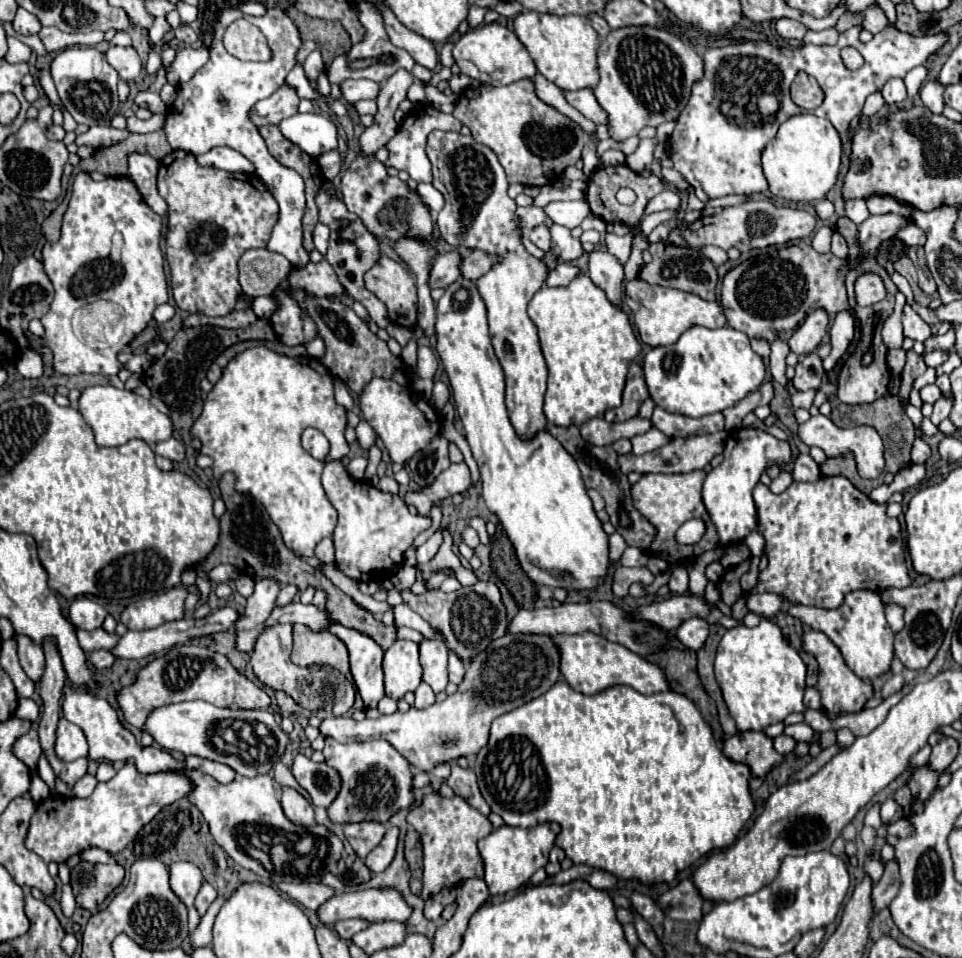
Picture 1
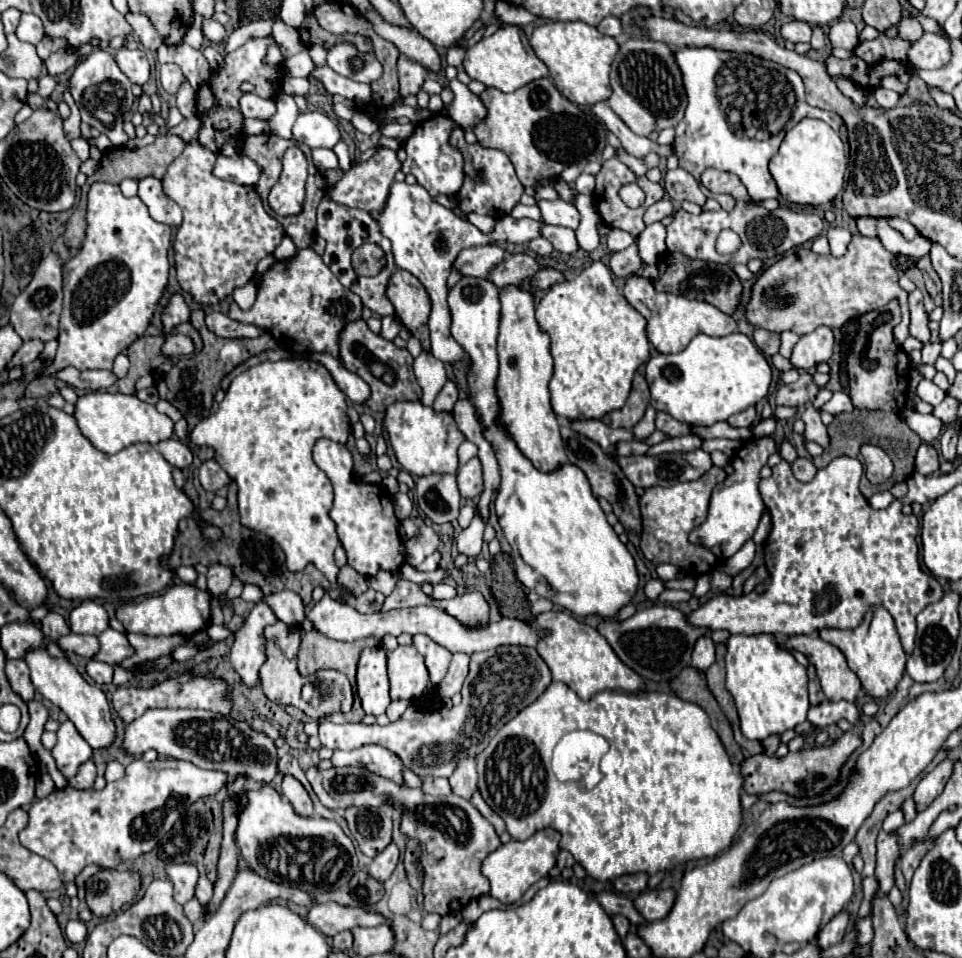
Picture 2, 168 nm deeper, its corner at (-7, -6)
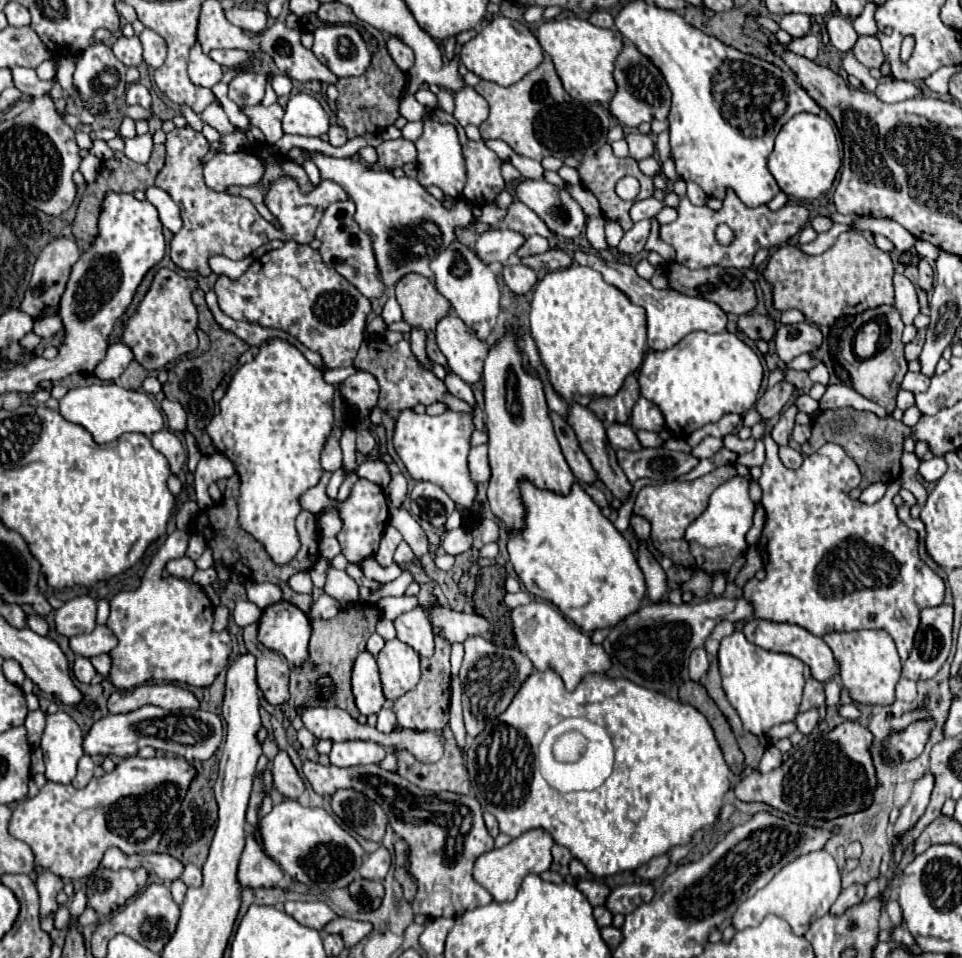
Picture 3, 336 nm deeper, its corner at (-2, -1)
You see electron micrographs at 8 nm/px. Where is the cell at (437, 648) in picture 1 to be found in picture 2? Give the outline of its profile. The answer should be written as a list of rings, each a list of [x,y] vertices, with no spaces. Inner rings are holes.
[[[414,635],[414,647],[426,659],[426,667],[430,671],[430,683],[438,685],[448,671],[452,653],[448,653],[448,649],[444,649],[442,645],[436,645],[436,641],[432,641],[426,635]]]

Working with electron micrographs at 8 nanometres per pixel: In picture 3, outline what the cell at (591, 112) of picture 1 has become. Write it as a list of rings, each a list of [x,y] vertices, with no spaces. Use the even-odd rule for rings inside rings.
[[[627,134],[625,136],[629,142],[629,150],[631,150],[631,158],[635,160],[643,160],[655,154],[653,148],[653,140],[647,134]]]

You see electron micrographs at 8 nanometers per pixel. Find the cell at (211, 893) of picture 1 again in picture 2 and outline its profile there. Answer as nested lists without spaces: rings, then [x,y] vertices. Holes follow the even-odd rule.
[[[200,877],[198,885],[196,885],[196,899],[200,901],[200,905],[208,905],[208,901],[212,899],[212,881],[208,877]]]

